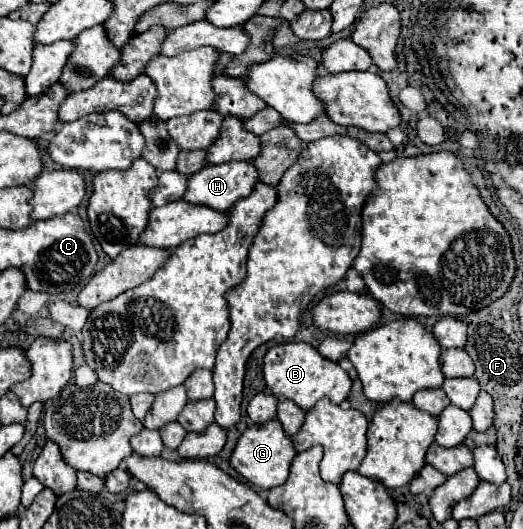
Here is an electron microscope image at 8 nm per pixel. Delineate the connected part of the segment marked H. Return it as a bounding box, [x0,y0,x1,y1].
[184,161,258,211]

